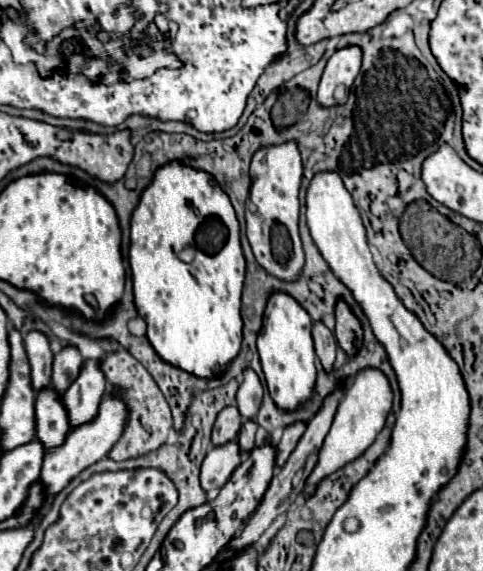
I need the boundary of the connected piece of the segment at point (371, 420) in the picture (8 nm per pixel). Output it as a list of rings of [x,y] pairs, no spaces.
[[[369,368],[369,370],[363,370],[361,374],[357,374],[357,378],[353,380],[353,386],[349,386],[343,400],[339,402],[333,426],[323,442],[323,448],[321,448],[321,458],[317,462],[317,470],[313,470],[313,474],[309,476],[309,482],[305,486],[307,494],[313,494],[317,482],[321,478],[333,474],[335,470],[339,470],[347,462],[353,462],[375,442],[375,436],[381,432],[385,418],[391,410],[391,400],[393,400],[391,386],[381,370]]]

